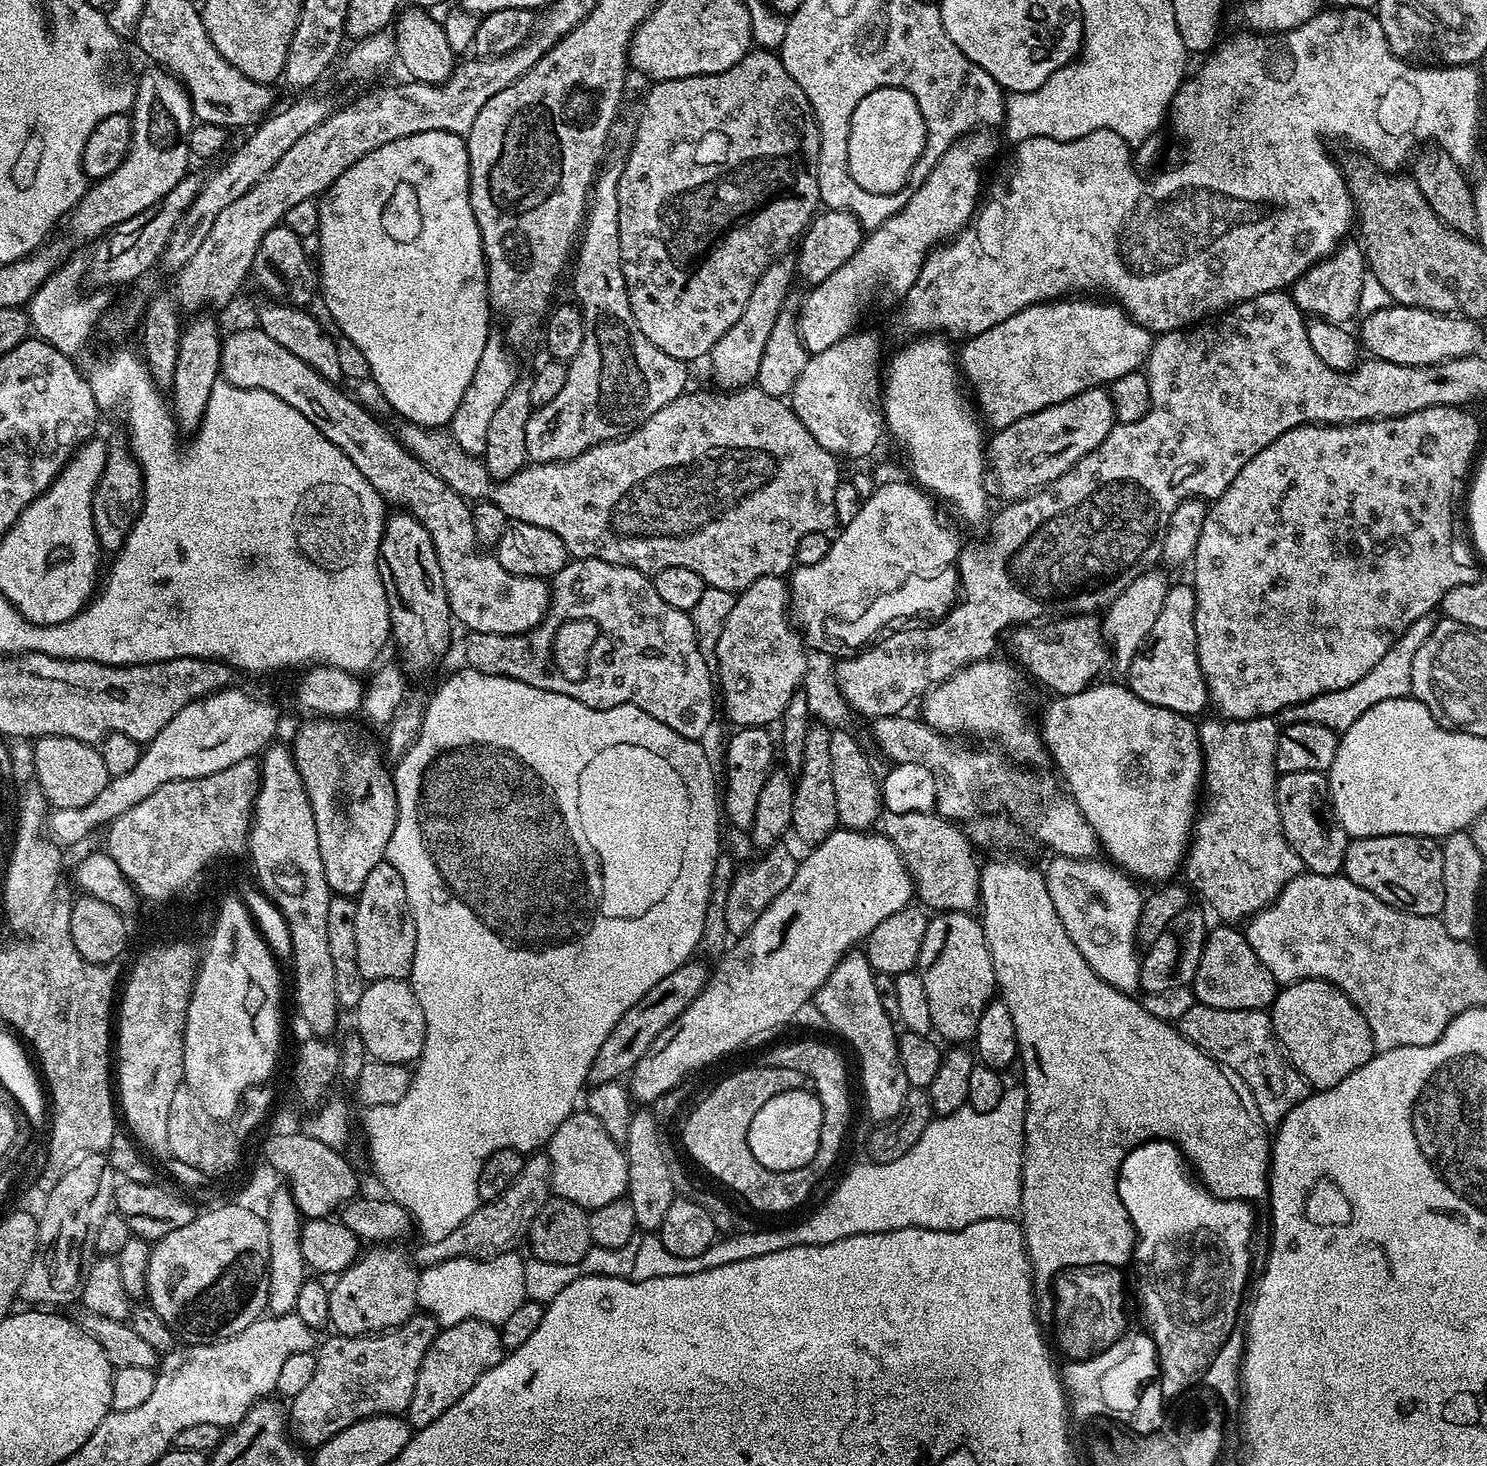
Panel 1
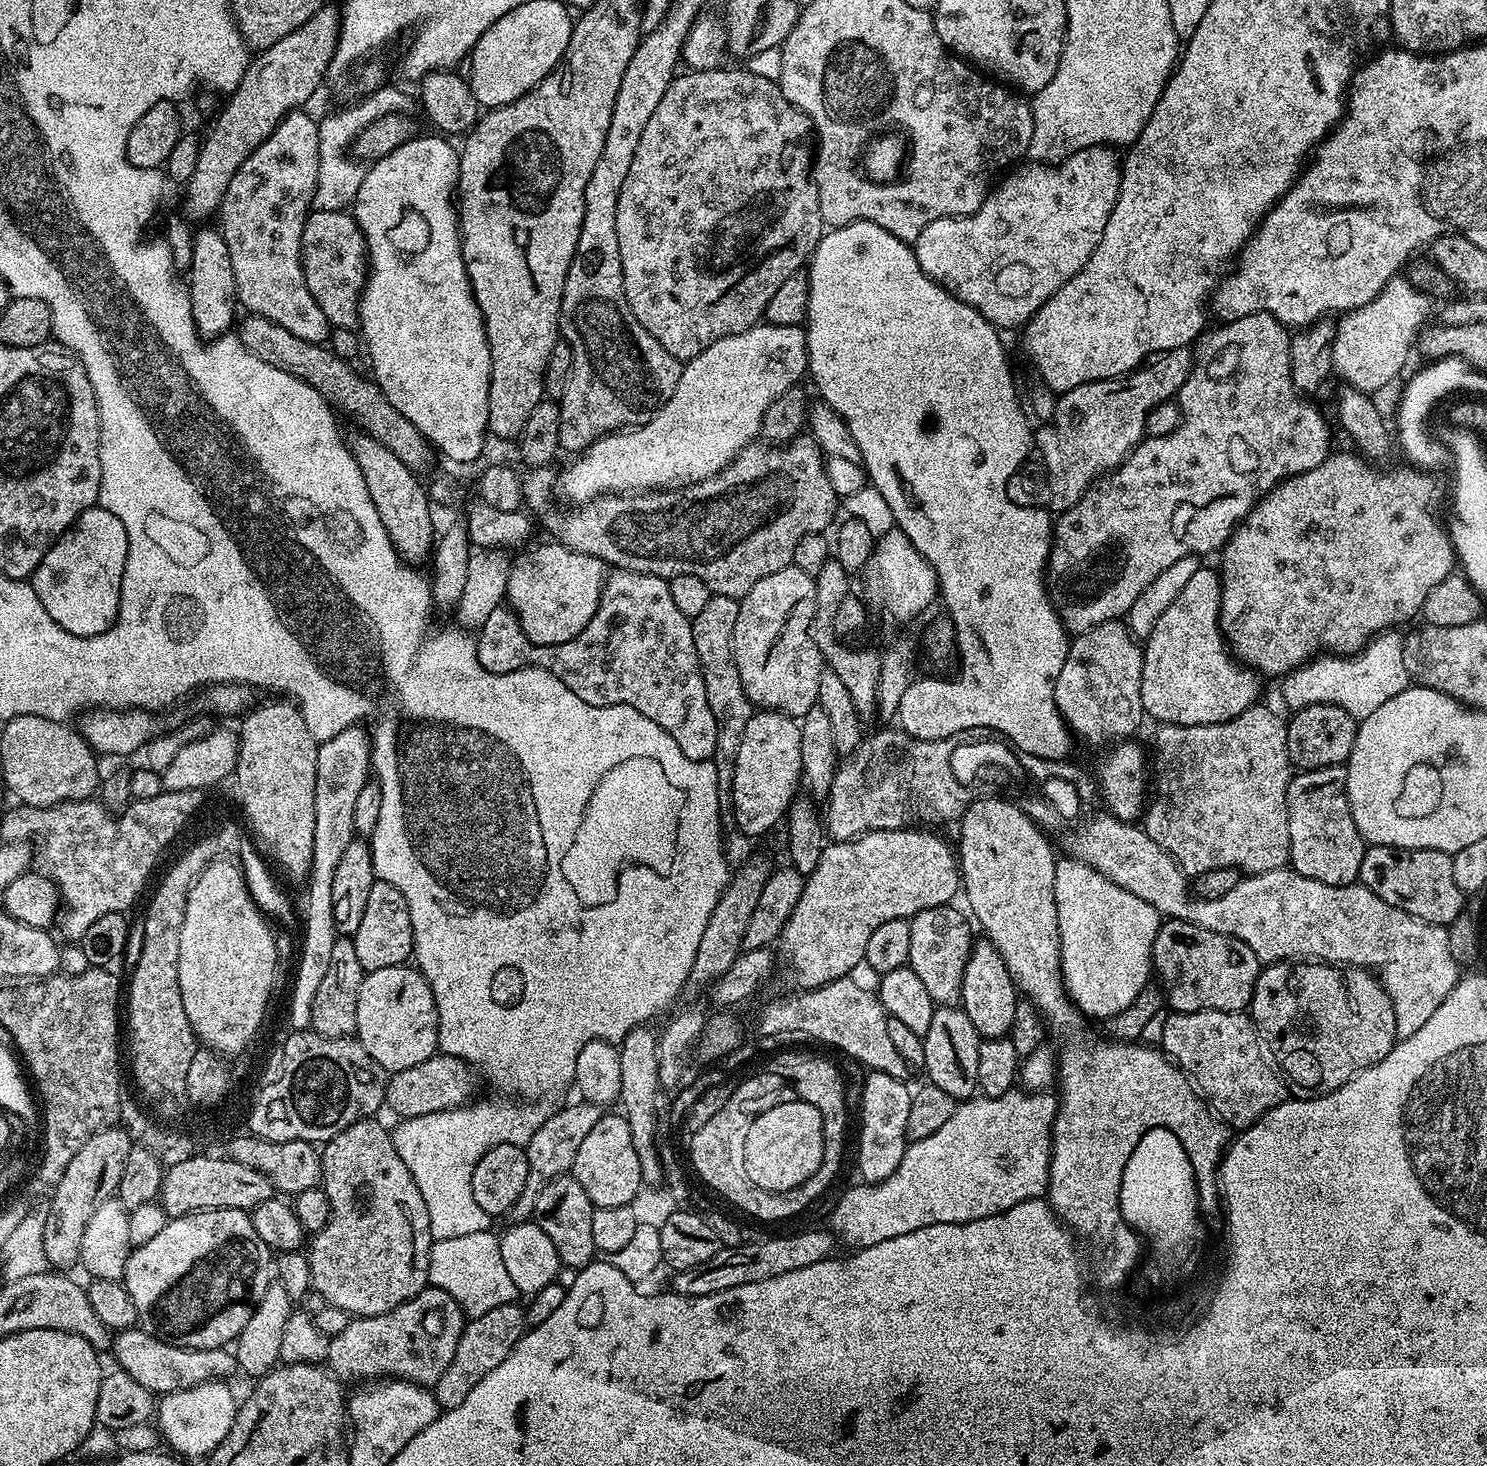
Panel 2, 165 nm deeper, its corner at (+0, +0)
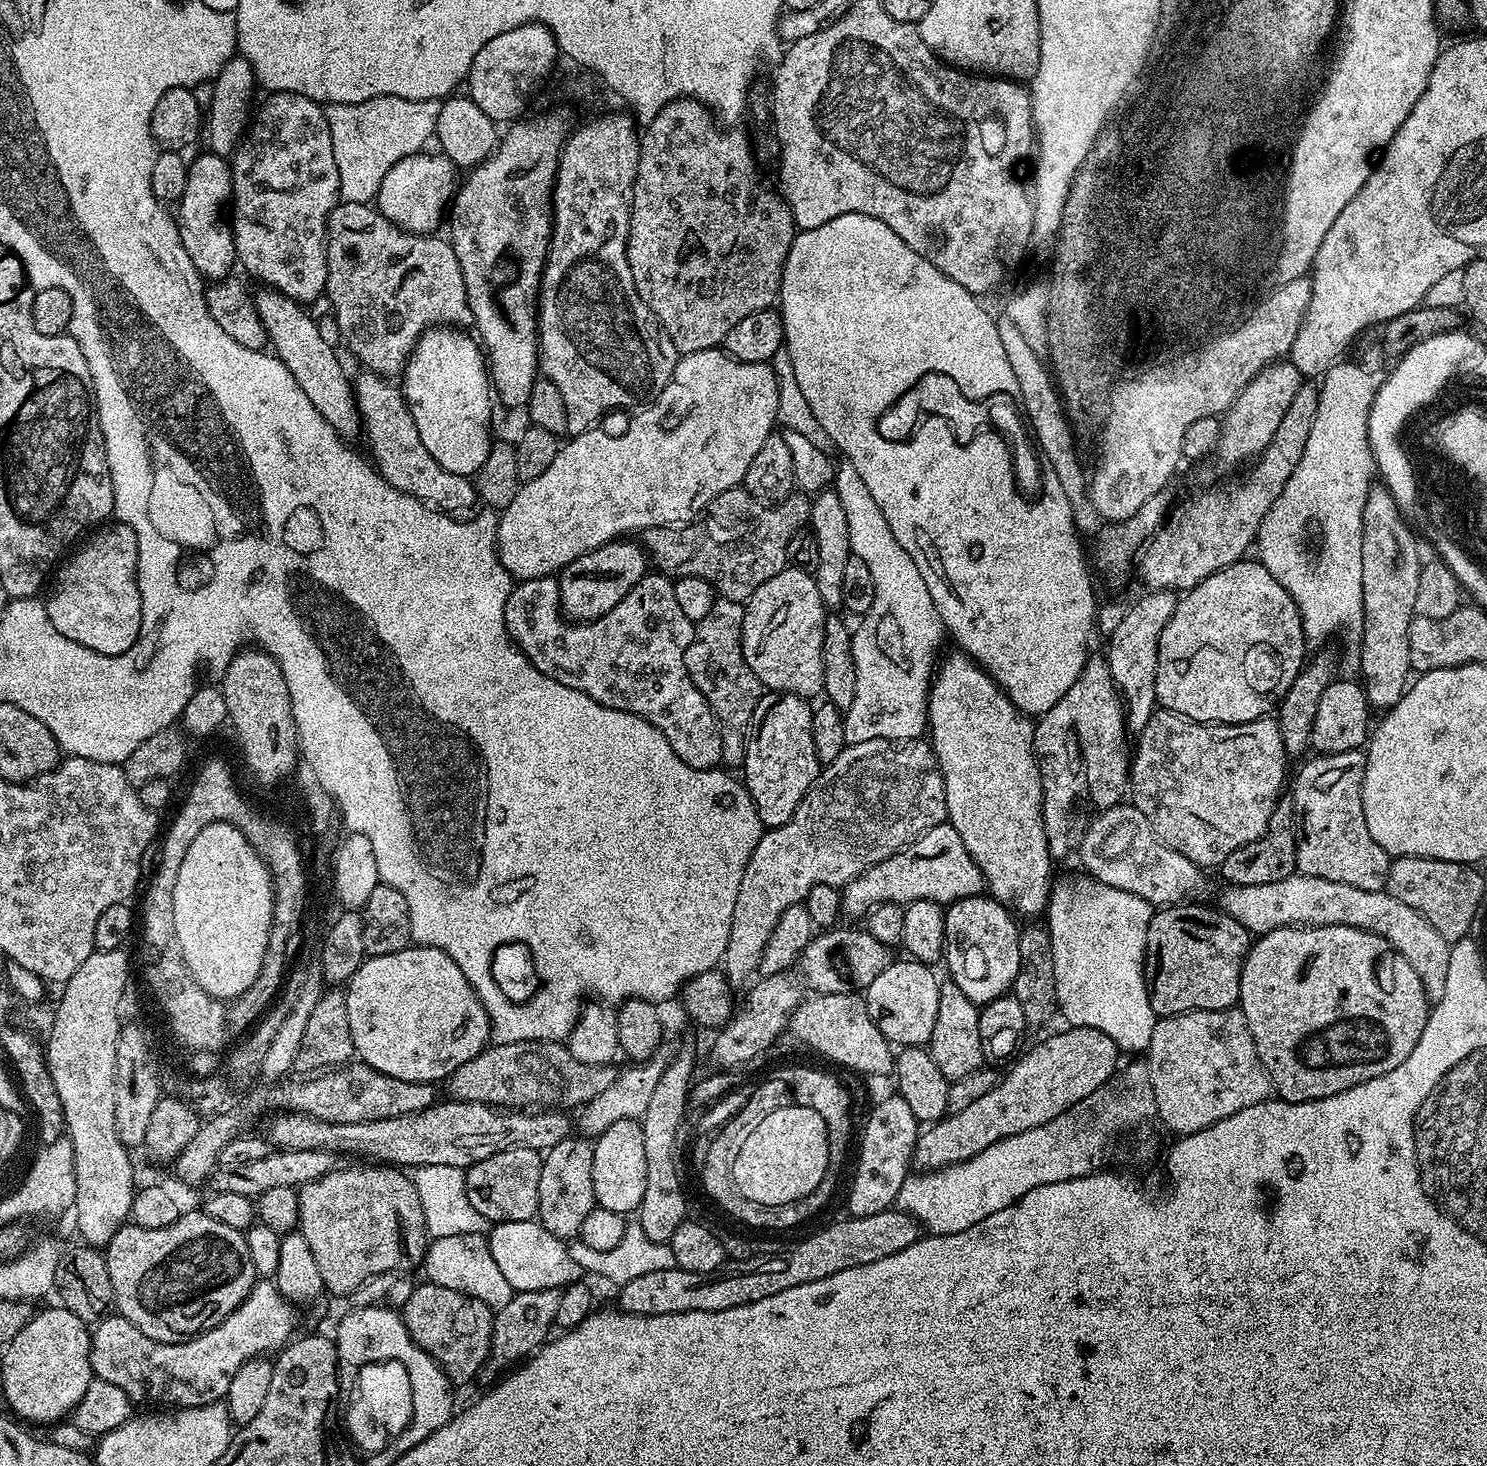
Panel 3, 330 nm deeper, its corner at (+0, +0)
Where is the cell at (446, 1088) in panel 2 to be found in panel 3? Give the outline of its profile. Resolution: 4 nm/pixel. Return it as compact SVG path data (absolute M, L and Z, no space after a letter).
M519 1040L493 1043L470 1058L446 1081L447 1095L454 1100L482 1102L495 1108L517 1110L573 1110L588 1104L618 1075L612 1064L578 1062L563 1043L554 1040Z

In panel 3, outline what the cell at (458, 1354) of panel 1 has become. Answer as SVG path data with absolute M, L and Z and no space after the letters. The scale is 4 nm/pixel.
M559 1288L516 1292L510 1298L510 1302L506 1302L506 1306L495 1309L492 1317L492 1350L484 1367L480 1369L481 1381L495 1381L496 1372L503 1373L519 1365L549 1339L548 1331L553 1331L556 1323L560 1293Z

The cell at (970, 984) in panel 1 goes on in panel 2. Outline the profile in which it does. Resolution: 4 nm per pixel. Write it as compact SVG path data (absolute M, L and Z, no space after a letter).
M943 904L922 910L910 920L910 958L907 967L918 974L920 981L926 985L926 991L930 993L932 1003L937 1006L960 1004L962 974L974 943L972 928L968 925L969 917L965 916L956 906Z

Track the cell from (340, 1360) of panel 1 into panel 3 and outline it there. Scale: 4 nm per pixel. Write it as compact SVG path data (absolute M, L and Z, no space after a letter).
M417 1283L402 1309L404 1325L410 1338L430 1358L434 1358L453 1386L468 1384L480 1375L480 1369L492 1350L493 1309L478 1298L470 1298L458 1290L446 1290L446 1286Z

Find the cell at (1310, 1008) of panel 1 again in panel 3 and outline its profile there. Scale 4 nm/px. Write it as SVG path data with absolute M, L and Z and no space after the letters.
M1293 926L1279 928L1257 935L1252 942L1252 948L1246 954L1246 962L1242 966L1242 982L1240 983L1240 998L1238 1007L1246 1018L1250 1034L1254 1038L1254 1046L1258 1050L1258 1058L1268 1071L1272 1087L1278 1093L1279 1099L1297 1104L1303 1100L1321 1100L1327 1096L1338 1094L1342 1090L1350 1090L1350 1086L1358 1086L1370 1078L1378 1078L1394 1066L1402 1066L1406 1058L1410 1058L1410 1050L1418 1046L1418 1038L1422 1038L1422 1030L1426 1030L1426 1022L1430 1011L1430 1001L1422 986L1422 978L1414 974L1414 966L1402 958L1398 950L1385 936L1370 934L1370 930L1358 930L1354 926Z

